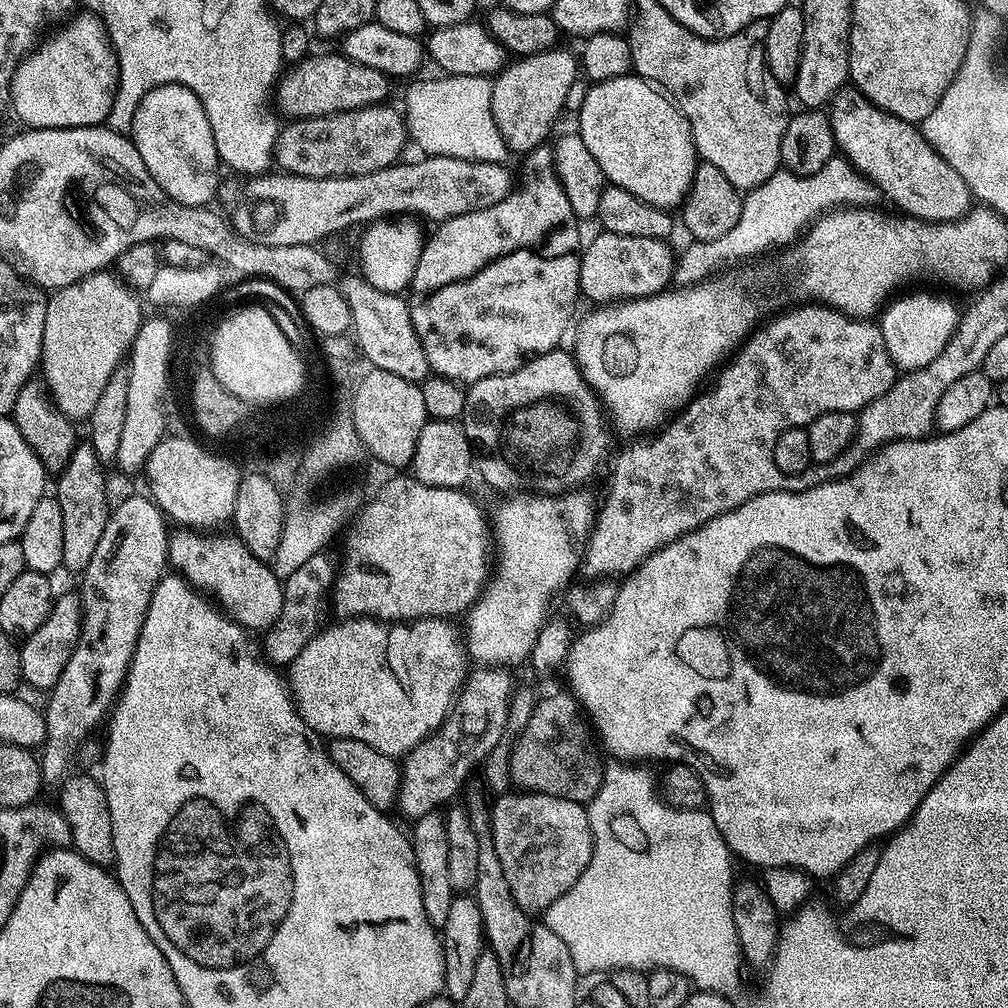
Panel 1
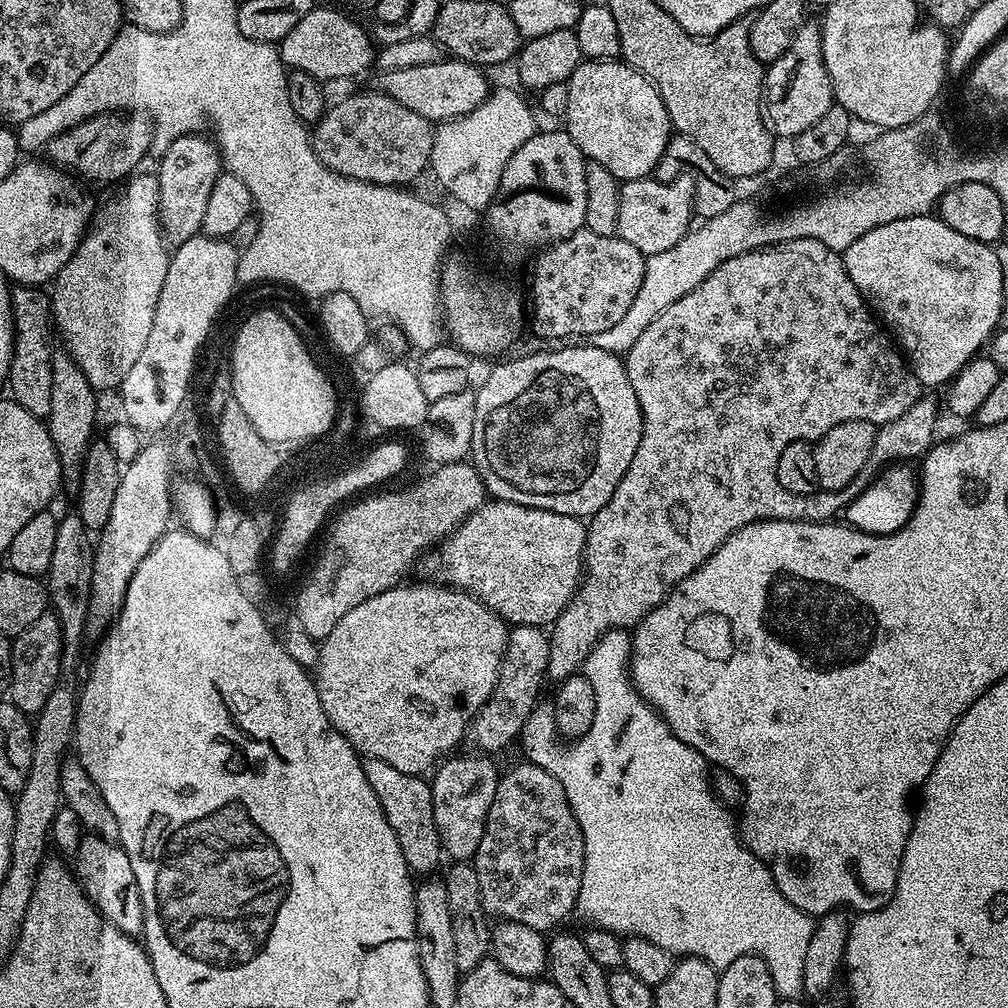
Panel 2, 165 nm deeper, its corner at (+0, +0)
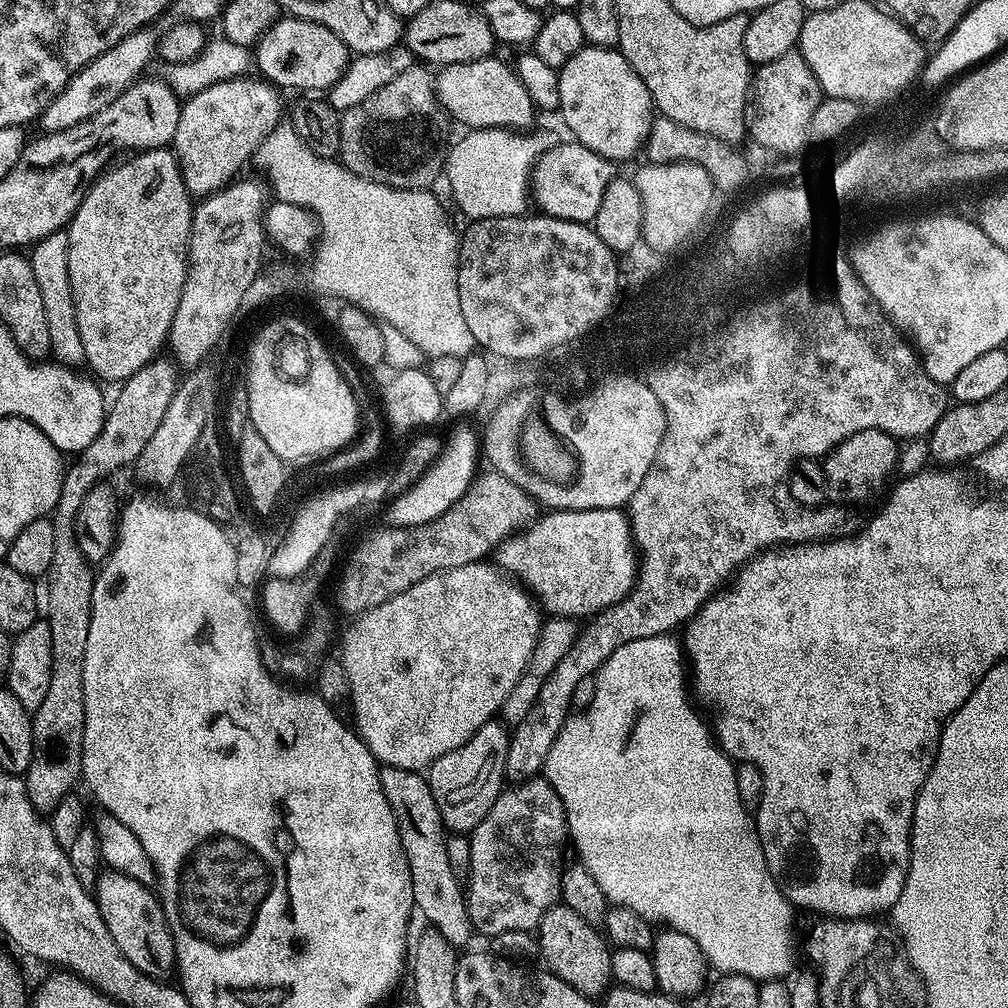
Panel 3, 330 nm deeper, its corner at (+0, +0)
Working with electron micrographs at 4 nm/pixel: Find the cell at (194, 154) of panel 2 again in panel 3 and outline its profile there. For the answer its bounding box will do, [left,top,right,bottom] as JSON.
[171,75,284,198]

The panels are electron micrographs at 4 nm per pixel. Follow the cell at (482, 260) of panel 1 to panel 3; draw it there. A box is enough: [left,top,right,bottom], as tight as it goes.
[530,142,617,224]

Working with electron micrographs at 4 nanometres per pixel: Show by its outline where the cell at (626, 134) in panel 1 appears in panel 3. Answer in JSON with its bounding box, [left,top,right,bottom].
[558,46,654,162]

